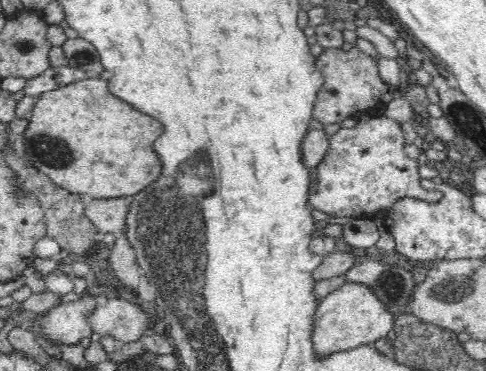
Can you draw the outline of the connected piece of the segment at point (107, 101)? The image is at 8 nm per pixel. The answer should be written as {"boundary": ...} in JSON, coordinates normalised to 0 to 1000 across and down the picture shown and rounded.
{"boundary":[[[198,205],[78,251],[56,318],[53,348],[41,364],[49,429],[93,466],[109,496],[148,520],[169,520],[173,531],[276,526],[317,488],[317,466],[325,466],[309,380],[333,342],[325,326],[276,305],[263,280],[251,283],[218,245],[218,221]]]}

